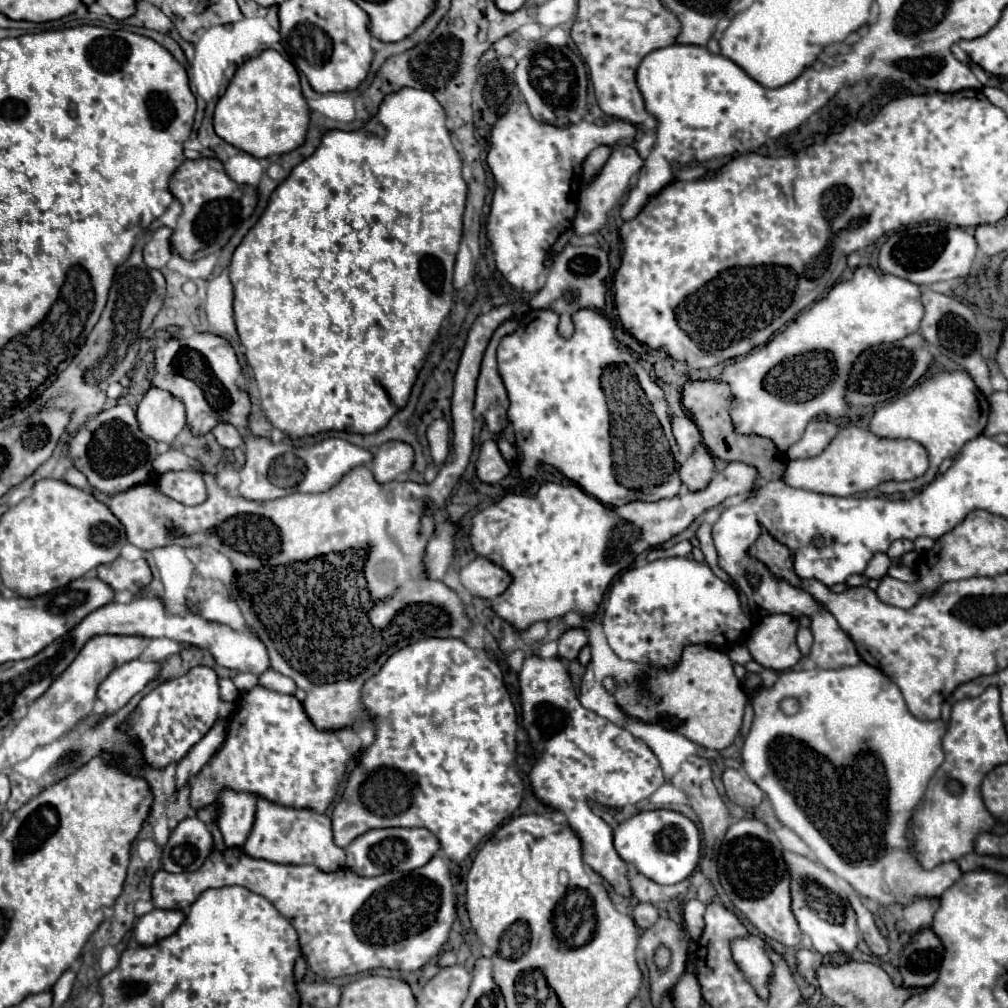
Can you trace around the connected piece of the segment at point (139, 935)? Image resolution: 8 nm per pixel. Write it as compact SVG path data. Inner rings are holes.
M152 909L142 915L134 927L134 937L140 945L154 945L158 939L174 933L186 915L180 909Z

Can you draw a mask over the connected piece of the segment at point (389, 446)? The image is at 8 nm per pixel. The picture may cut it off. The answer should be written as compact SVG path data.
M388 441L378 447L372 461L372 471L376 481L388 483L398 477L398 473L410 471L414 465L414 449L404 441Z

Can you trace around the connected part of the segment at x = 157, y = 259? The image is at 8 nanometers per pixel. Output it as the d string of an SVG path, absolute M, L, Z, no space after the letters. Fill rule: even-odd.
M160 227L158 231L154 231L152 239L144 247L144 261L146 261L146 265L150 265L152 269L162 269L162 267L168 265L168 261L174 255L174 249L170 245L172 233L174 231L170 227Z

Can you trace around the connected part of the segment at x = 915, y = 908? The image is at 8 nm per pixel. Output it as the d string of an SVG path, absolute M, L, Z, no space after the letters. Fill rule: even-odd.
M916 899L904 909L902 919L896 923L898 931L918 931L932 923L932 915L938 907L938 899Z

